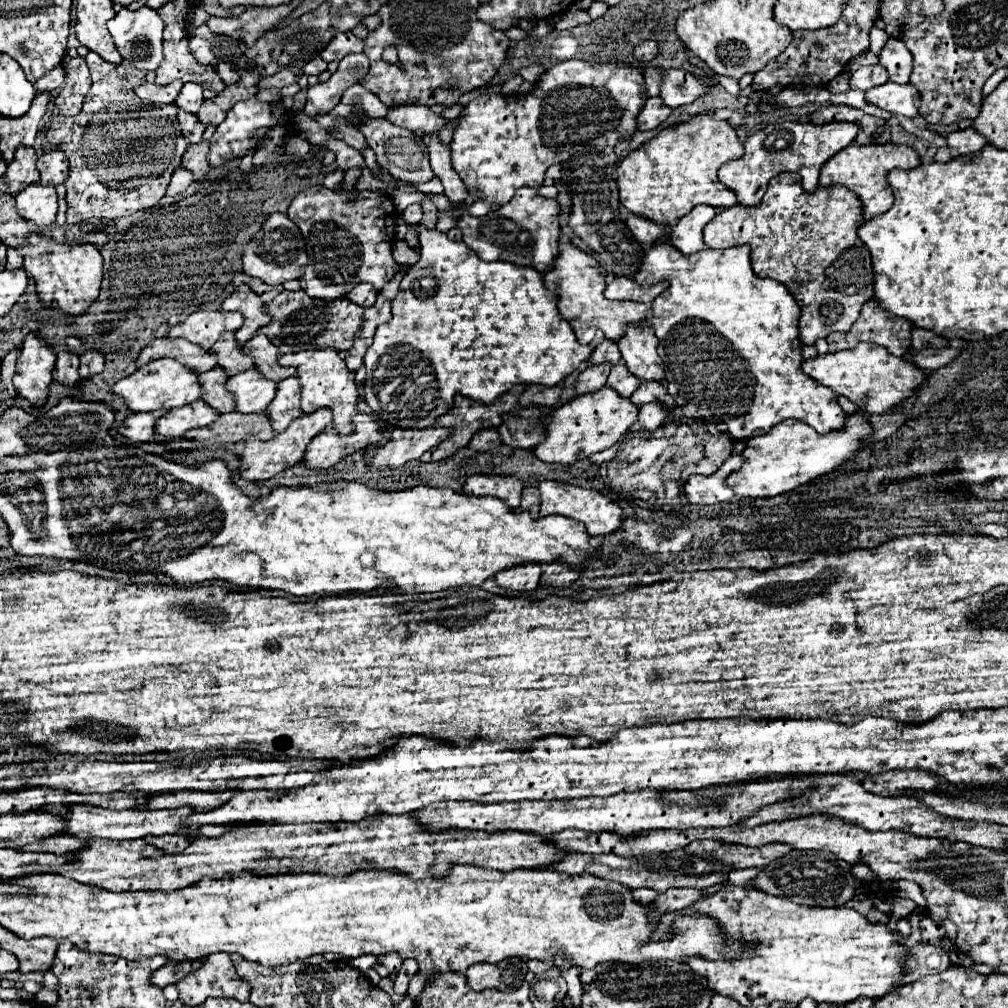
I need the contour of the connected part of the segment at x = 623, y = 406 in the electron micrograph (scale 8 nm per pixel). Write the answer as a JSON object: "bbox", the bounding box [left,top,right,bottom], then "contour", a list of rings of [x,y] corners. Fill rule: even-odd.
{"bbox":[532,386,638,464],"contour":[[[604,386],[598,392],[576,396],[564,406],[544,414],[540,418],[540,424],[544,424],[546,428],[546,438],[538,446],[534,446],[532,452],[536,458],[542,458],[542,462],[574,464],[576,460],[588,458],[594,452],[602,452],[614,446],[622,438],[622,434],[626,434],[626,430],[636,422],[636,418],[638,406],[632,406],[630,400],[620,398],[616,392],[612,392],[610,386]]]}

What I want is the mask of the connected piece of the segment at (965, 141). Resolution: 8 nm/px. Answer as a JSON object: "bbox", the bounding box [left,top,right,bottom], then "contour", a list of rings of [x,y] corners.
{"bbox":[946,128,988,158],"contour":[[[974,128],[952,132],[946,136],[946,140],[948,140],[948,148],[954,158],[980,152],[984,146],[988,146],[988,140],[982,134],[978,134]]]}

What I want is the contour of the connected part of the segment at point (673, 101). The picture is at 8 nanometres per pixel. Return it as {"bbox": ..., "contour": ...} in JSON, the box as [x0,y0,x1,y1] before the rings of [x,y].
{"bbox":[660,70,710,108],"contour":[[[664,70],[660,78],[660,98],[670,108],[692,104],[710,90],[708,84],[684,70]]]}

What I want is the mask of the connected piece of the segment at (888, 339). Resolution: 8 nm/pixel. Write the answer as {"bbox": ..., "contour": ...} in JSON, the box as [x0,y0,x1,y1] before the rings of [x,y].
{"bbox":[828,300,912,356],"contour":[[[874,300],[862,306],[860,318],[854,322],[850,332],[830,334],[828,352],[840,352],[854,348],[860,342],[872,342],[884,346],[894,356],[906,356],[910,348],[912,324],[906,318],[884,312]]]}

